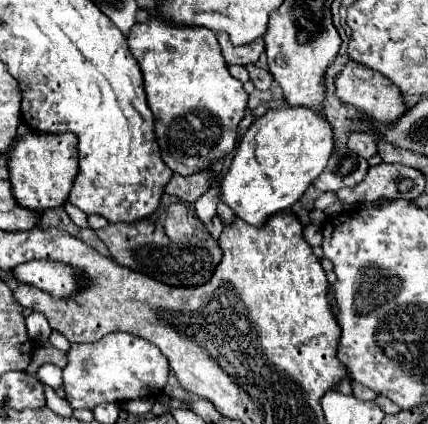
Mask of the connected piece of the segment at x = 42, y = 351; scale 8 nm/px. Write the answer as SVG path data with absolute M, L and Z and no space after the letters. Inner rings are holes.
M43 342L43 344L35 350L33 362L29 364L29 368L27 368L25 372L27 372L29 376L35 376L37 370L39 370L39 366L45 364L45 362L53 362L53 364L57 364L59 368L65 368L65 366L67 366L67 354L61 352L61 350L57 350L57 348L53 348L49 342Z

